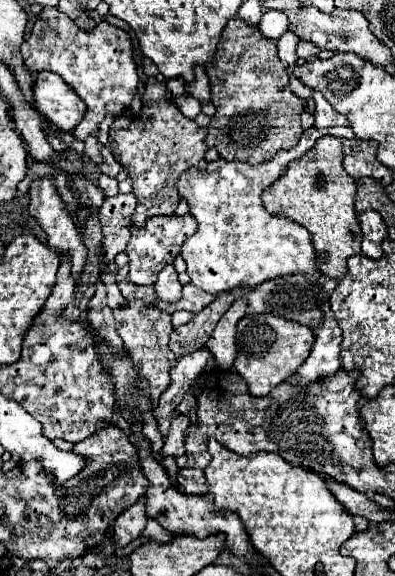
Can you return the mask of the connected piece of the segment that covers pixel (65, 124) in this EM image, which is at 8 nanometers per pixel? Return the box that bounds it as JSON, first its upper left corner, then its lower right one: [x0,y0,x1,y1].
[32,72,86,132]

